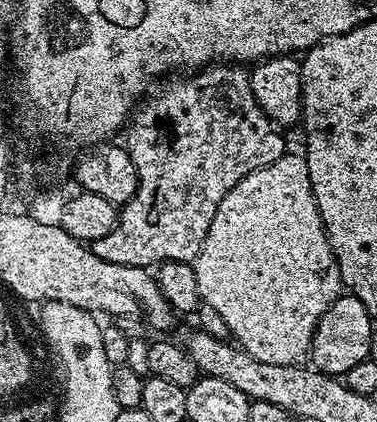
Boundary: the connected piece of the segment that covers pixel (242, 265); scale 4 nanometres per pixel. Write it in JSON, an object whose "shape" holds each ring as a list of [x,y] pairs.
{"shape":[[[288,152],[277,163],[269,163],[241,179],[233,191],[221,199],[221,207],[217,207],[217,215],[213,215],[213,223],[209,223],[209,235],[205,235],[205,243],[201,243],[201,251],[195,256],[193,266],[196,273],[197,287],[202,304],[213,307],[217,315],[225,319],[225,327],[229,327],[231,337],[237,342],[238,348],[244,349],[253,359],[261,359],[265,363],[281,363],[282,365],[297,365],[308,360],[311,351],[311,340],[315,334],[317,323],[325,311],[341,296],[344,288],[343,280],[337,267],[337,259],[329,247],[327,232],[317,207],[317,199],[313,195],[313,187],[309,179],[309,167],[306,156]]]}

